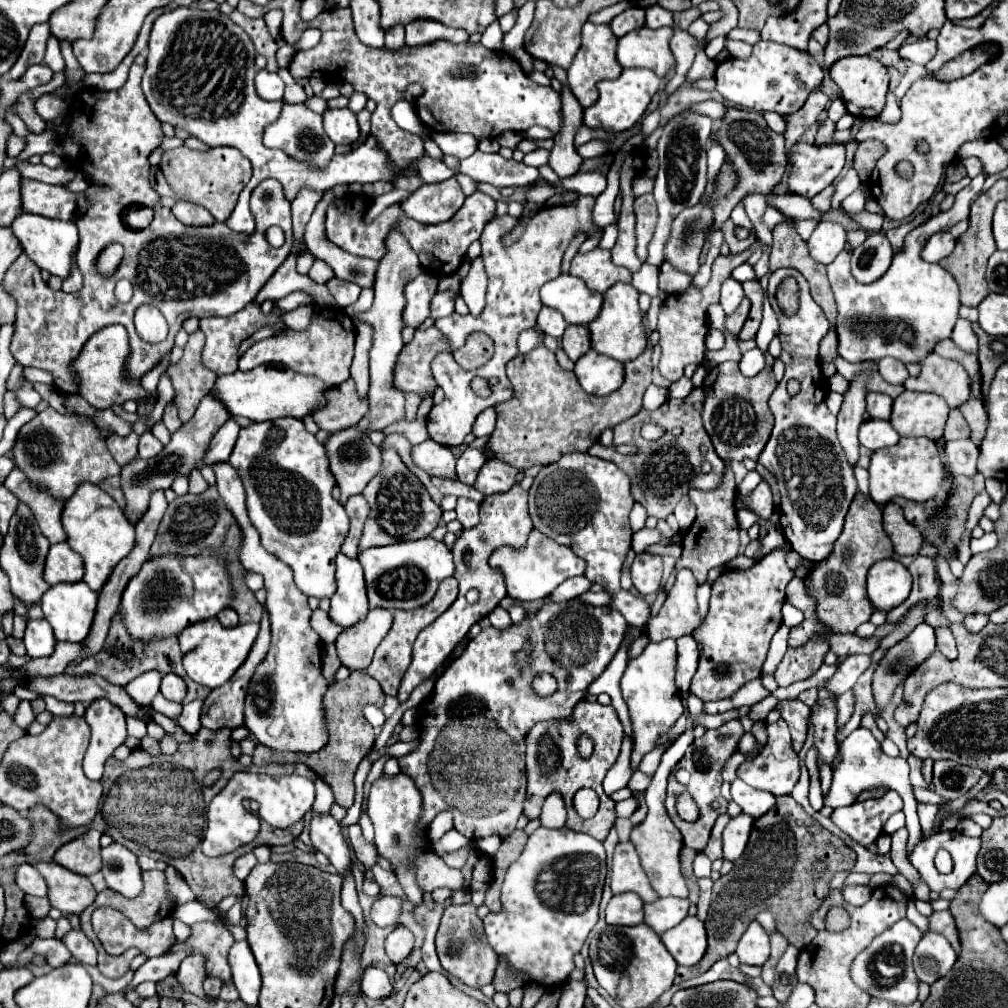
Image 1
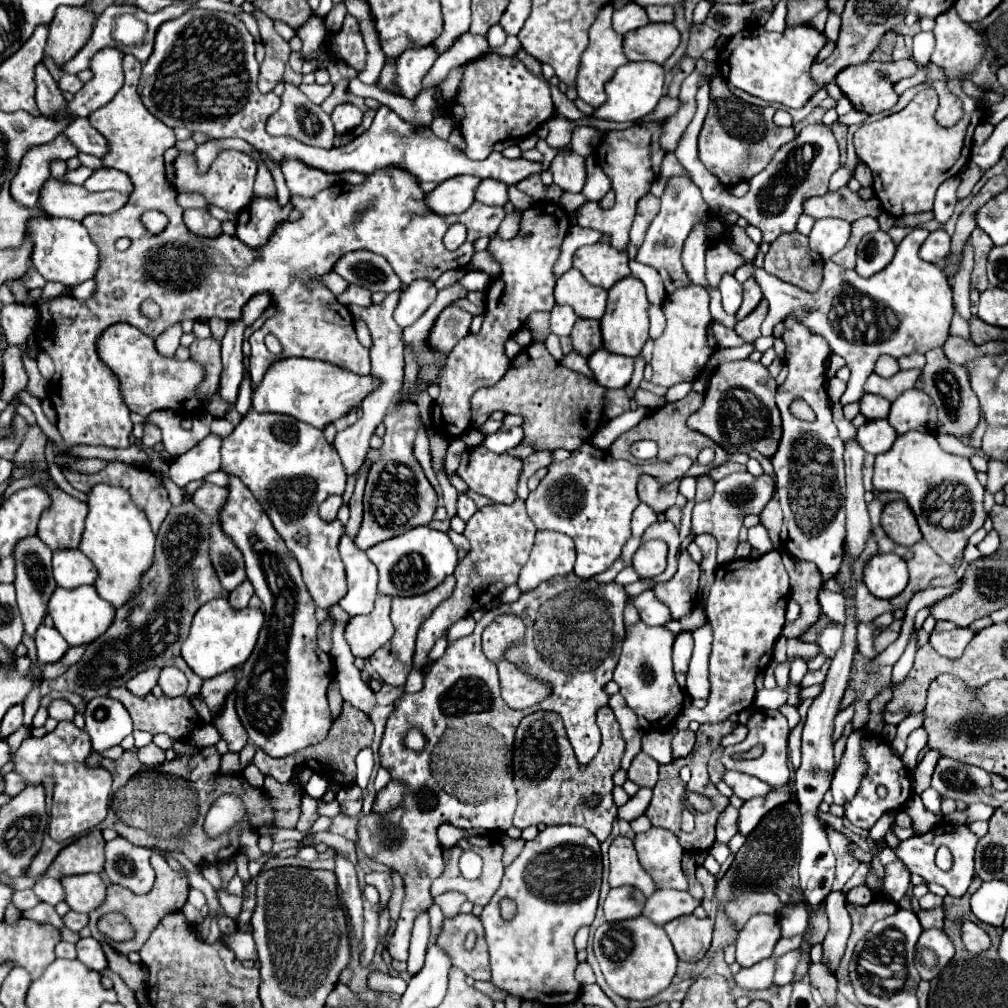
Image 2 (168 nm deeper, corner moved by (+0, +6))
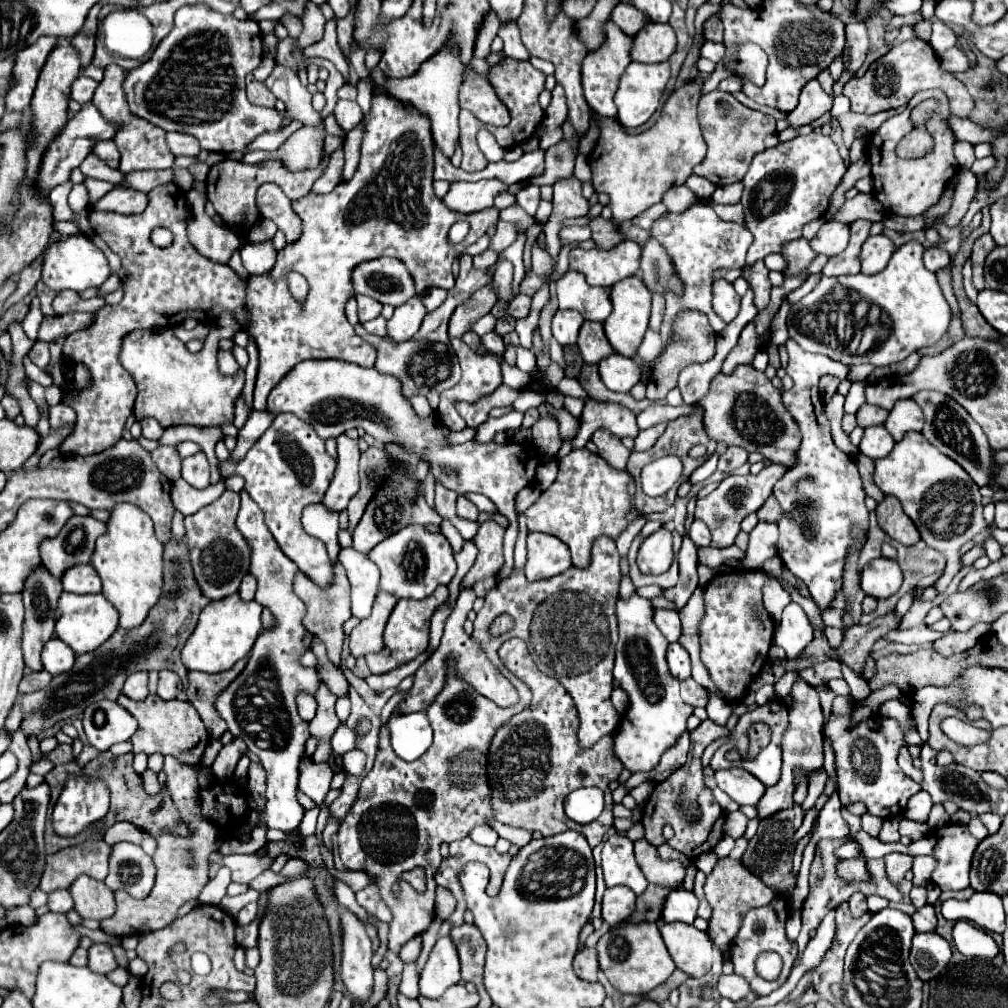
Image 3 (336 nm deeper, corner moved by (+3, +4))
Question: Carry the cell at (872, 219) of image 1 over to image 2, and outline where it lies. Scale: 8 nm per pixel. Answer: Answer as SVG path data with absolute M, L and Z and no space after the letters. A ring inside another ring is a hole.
M840 187L838 191L828 191L822 197L812 197L804 203L804 213L812 215L814 219L824 217L840 217L848 223L854 223L860 217L878 217L882 207L876 199L860 199L858 193L850 191L848 187Z

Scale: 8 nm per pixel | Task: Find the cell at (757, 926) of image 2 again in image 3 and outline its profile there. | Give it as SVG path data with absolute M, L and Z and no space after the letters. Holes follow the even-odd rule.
M775 897L769 905L747 911L747 915L745 915L745 919L741 923L741 929L739 929L737 937L731 943L731 961L735 965L735 973L743 975L757 995L769 995L773 989L781 987L787 981L787 977L791 973L791 967L793 967L793 961L797 957L797 943L793 943L793 941L789 941L785 937L785 921L789 917L789 909L787 909L785 903L787 903L787 899ZM755 925L759 925L759 931L755 931ZM765 951L775 951L775 953L779 953L783 957L783 971L775 981L767 981L767 979L759 977L757 971L755 971L755 961Z

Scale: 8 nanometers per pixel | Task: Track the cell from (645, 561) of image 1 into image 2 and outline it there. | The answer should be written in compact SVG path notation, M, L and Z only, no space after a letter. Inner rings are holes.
M658 539L644 541L634 553L632 565L642 579L652 579L666 569L666 555L668 555L668 545L664 541Z

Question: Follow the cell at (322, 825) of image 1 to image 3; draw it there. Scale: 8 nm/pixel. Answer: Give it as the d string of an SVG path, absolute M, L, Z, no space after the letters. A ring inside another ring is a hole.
M341 909L341 925L343 925L341 977L349 993L359 1003L363 1003L373 987L371 939L367 937L365 923L349 909Z

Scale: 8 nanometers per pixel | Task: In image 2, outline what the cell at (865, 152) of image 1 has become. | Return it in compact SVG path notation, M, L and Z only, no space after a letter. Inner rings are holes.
M860 163L854 171L854 179L860 181L862 187L872 187L872 173L868 171L868 167L864 163Z

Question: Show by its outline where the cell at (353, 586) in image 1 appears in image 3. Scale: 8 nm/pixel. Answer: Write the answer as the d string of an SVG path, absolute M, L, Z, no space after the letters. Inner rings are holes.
M353 547L341 549L337 561L345 567L351 583L351 615L357 619L369 617L373 599L379 591L377 565L367 555L355 551Z

